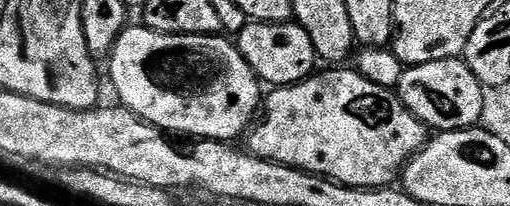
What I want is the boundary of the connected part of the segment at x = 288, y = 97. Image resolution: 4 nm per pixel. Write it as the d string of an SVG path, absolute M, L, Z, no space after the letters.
M337 66L332 70L325 70L329 72L321 72L318 71L316 74L309 77L308 80L303 80L299 84L287 84L284 86L277 86L272 89L273 92L264 97L263 100L263 111L259 116L259 123L256 126L250 127L247 133L247 141L249 140L249 144L247 144L247 151L253 156L258 156L259 158L263 158L264 160L270 160L271 162L275 162L276 164L282 164L283 166L287 166L288 168L298 168L299 170L303 170L304 172L311 173L312 176L324 176L327 180L334 180L337 184L341 184L344 188L387 188L390 187L400 177L401 173L405 171L405 164L413 155L418 152L420 148L425 147L427 141L430 139L431 132L430 129L426 128L425 123L419 118L415 118L415 114L411 114L411 110L407 110L407 106L403 101L401 101L401 97L397 95L396 91L391 88L384 88L383 86L375 86L375 82L367 82L367 78L363 78L359 75L359 73L354 70L352 67L345 68L349 66Z

